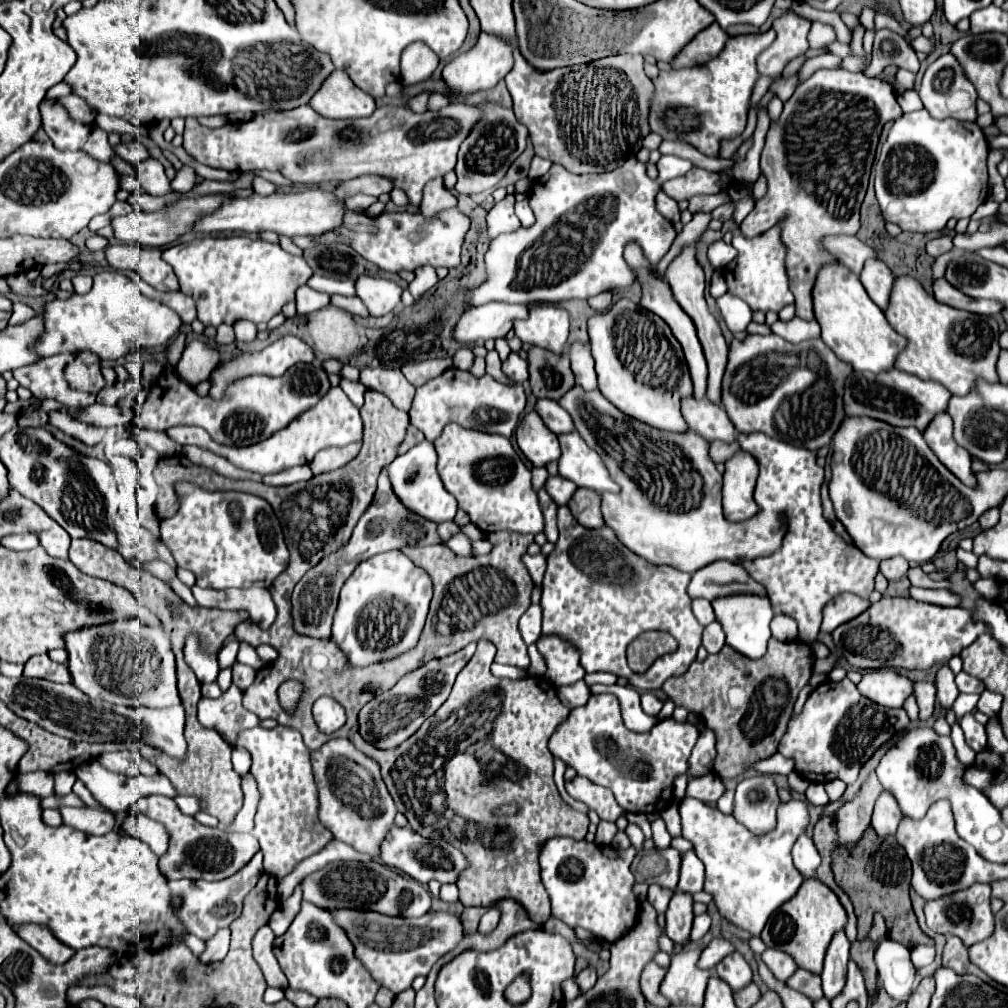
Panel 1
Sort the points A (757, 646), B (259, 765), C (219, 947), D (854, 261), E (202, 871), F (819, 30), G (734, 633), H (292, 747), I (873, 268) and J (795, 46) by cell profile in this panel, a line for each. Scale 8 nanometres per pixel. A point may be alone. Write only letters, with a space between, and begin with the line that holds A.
A G
B H
C
D
E
F
I
J

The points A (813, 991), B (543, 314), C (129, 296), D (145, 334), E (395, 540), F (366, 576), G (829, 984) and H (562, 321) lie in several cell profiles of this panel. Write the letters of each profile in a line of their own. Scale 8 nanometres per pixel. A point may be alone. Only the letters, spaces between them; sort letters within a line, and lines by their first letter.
A
B H
C D
E
F
G

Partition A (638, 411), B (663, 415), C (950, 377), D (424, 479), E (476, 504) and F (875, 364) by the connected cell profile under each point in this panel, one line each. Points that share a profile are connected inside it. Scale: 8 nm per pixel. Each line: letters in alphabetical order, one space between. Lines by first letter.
A B
C
D
E
F

